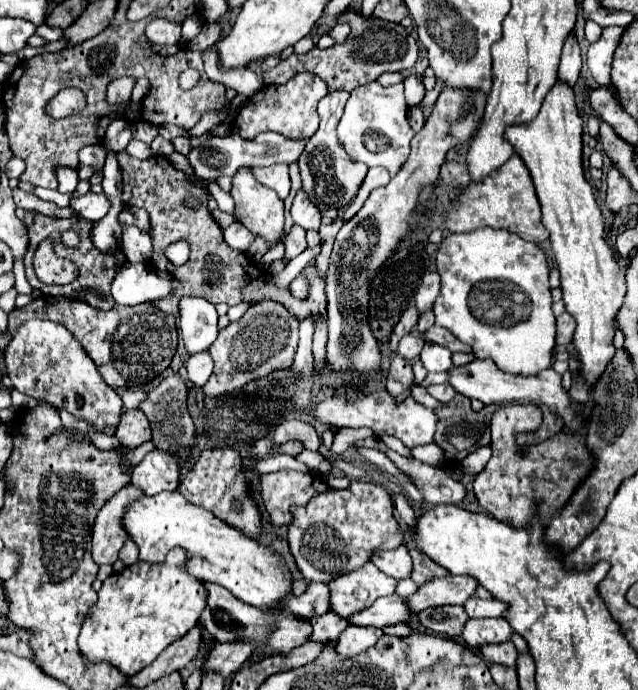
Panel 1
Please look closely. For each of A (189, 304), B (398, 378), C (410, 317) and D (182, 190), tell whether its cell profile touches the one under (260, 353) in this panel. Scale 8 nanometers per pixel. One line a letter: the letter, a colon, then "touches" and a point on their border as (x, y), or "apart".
A: touches (214, 340)
B: apart
C: apart
D: touches (280, 304)

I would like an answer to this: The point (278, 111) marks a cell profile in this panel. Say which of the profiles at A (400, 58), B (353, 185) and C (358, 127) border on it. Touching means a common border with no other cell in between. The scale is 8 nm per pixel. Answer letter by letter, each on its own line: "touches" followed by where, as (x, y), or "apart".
A: touches (302, 72)
B: touches (318, 114)
C: apart

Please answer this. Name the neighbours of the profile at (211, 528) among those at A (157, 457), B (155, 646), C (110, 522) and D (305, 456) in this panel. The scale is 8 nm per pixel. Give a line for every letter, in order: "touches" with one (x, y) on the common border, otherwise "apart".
A: touches (160, 491)
B: touches (185, 564)
C: touches (124, 516)
D: apart

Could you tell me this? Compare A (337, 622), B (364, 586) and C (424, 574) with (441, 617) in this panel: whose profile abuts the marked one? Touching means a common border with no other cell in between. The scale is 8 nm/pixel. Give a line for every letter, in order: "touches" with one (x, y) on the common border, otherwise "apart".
A: apart
B: apart
C: apart

